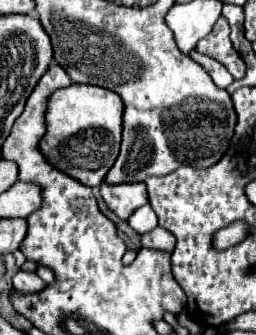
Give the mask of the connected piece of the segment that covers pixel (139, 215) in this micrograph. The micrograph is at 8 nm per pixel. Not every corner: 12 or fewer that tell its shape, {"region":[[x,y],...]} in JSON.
{"region":[[151,205],[139,207],[127,221],[137,233],[157,227]]}

